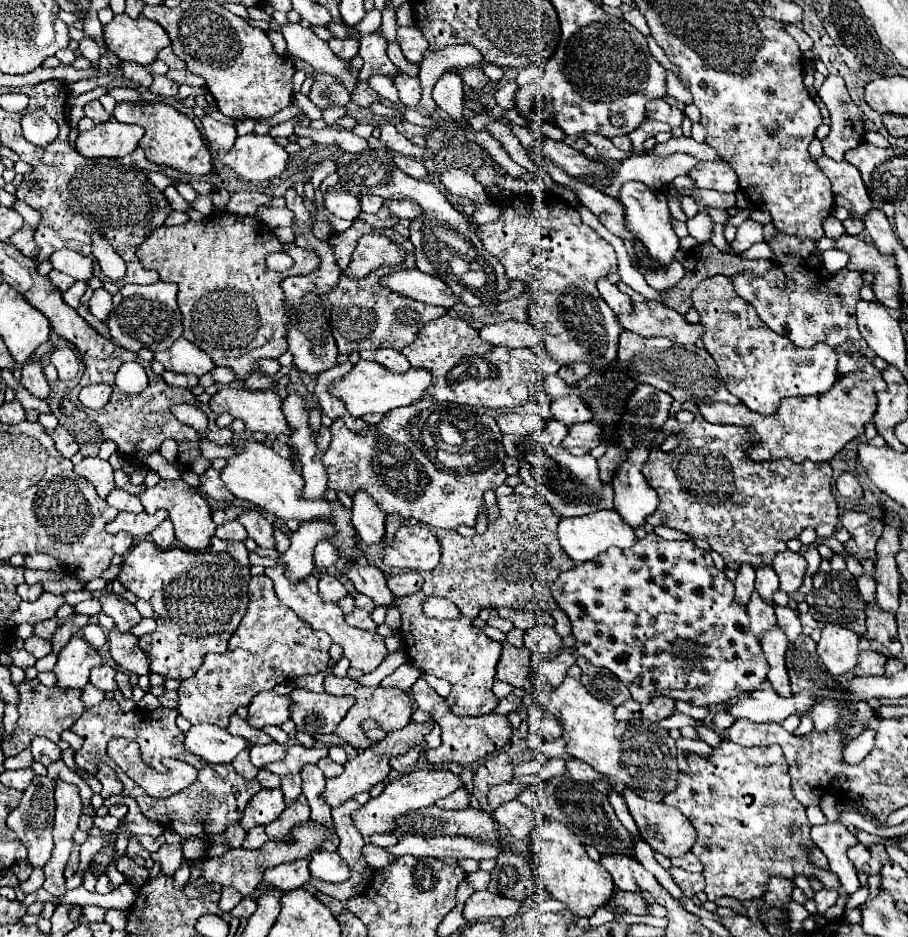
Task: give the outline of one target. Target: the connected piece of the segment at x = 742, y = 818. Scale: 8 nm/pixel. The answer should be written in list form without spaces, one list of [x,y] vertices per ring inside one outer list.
[[[721,740],[721,744],[715,746],[711,756],[707,758],[695,752],[683,752],[683,756],[689,764],[689,772],[679,770],[677,786],[675,790],[671,790],[671,794],[665,794],[663,802],[679,808],[697,830],[697,840],[691,852],[703,864],[703,876],[707,880],[705,894],[711,902],[723,896],[737,898],[737,900],[763,898],[767,892],[767,882],[773,876],[781,876],[789,882],[795,882],[797,876],[817,878],[823,884],[823,888],[827,890],[835,888],[839,896],[847,894],[839,878],[835,878],[831,870],[823,870],[815,866],[809,858],[809,850],[817,846],[811,842],[811,834],[809,834],[811,822],[807,820],[805,806],[797,798],[793,798],[791,784],[789,784],[789,770],[781,746],[747,748],[735,742]]]

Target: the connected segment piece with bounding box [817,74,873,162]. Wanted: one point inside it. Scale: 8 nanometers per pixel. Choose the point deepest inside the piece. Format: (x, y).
(848, 127)

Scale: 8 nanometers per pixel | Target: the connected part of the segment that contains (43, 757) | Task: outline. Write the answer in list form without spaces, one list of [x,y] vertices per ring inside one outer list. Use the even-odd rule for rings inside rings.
[[[33,738],[33,742],[31,742],[31,752],[33,752],[33,758],[35,758],[37,762],[41,762],[43,766],[49,766],[51,762],[59,760],[59,756],[61,756],[59,746],[53,744],[53,742],[47,740],[47,738]]]

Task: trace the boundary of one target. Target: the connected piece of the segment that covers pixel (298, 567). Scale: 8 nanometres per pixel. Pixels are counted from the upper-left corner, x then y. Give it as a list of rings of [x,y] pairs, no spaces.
[[[327,518],[303,522],[303,524],[299,524],[299,532],[295,532],[291,536],[291,548],[281,558],[273,560],[273,558],[263,558],[263,556],[257,556],[255,552],[251,552],[251,566],[257,566],[257,564],[273,566],[277,562],[283,562],[287,566],[285,568],[287,578],[291,578],[293,582],[303,580],[313,570],[313,548],[317,546],[317,542],[329,540],[329,536],[333,532],[335,532],[335,528],[329,524]]]

